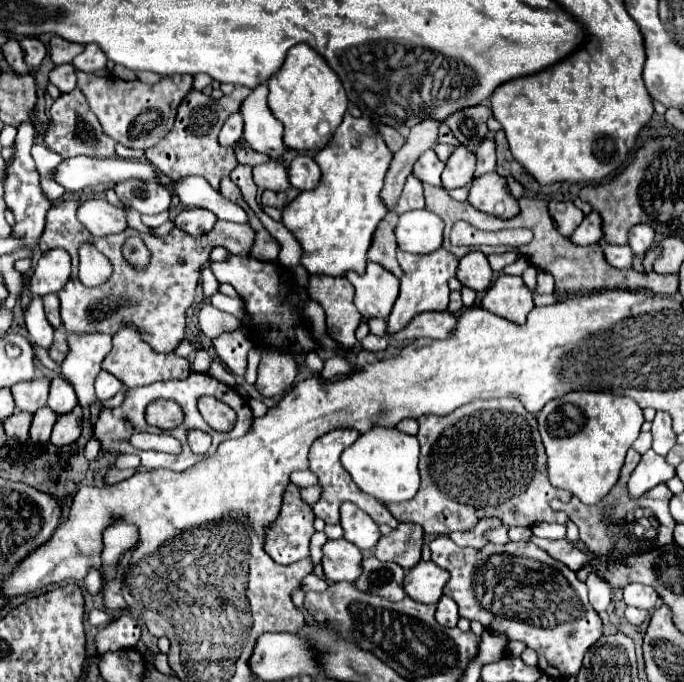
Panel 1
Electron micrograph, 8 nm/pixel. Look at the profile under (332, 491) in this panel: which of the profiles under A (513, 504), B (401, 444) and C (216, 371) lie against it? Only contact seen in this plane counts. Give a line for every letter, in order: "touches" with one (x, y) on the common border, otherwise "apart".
A: touches (391, 514)
B: touches (351, 476)
C: apart

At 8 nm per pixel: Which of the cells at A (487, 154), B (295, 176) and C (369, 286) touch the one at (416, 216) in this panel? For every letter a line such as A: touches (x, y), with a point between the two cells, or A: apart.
A: apart
B: apart
C: apart

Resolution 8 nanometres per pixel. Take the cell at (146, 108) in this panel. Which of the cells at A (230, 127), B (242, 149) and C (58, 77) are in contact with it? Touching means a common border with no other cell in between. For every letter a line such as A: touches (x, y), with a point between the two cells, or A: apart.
A: apart
B: apart
C: touches (76, 77)

